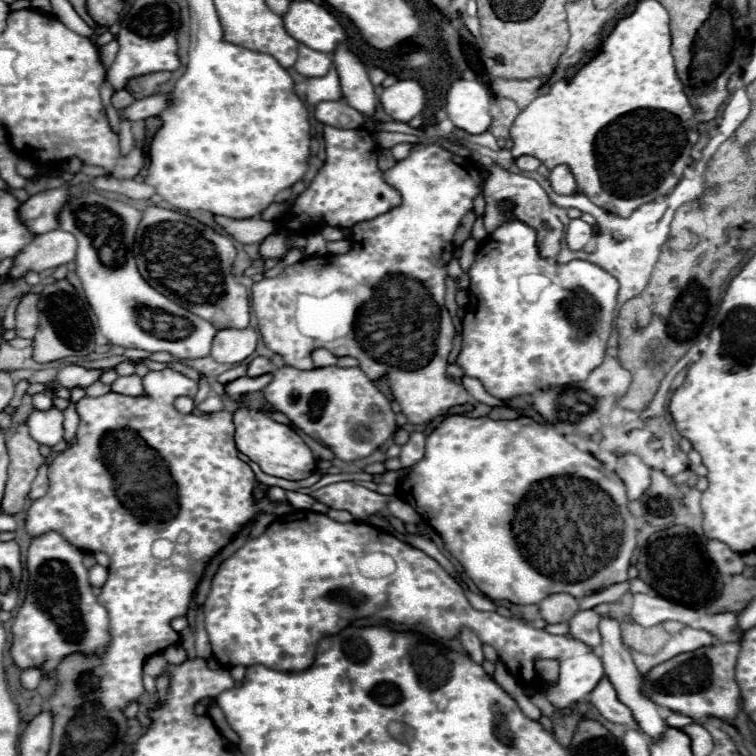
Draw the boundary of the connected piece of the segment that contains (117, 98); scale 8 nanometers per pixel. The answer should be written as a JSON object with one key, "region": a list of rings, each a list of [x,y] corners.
{"region":[[[122,88],[122,90],[116,90],[116,94],[112,96],[112,104],[118,108],[118,110],[124,110],[124,108],[128,108],[130,104],[134,102],[134,96],[126,90],[126,88]]]}

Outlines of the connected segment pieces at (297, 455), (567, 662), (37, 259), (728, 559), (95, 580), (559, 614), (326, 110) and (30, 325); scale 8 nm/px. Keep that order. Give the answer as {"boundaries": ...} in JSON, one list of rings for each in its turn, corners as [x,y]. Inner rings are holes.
{"boundaries":[[[[240,408],[238,412],[234,412],[234,424],[236,424],[238,450],[244,452],[250,460],[258,462],[266,474],[288,480],[302,480],[314,472],[316,460],[310,448],[290,426],[278,424],[272,418],[268,418],[262,410],[252,410],[252,408]]],[[[312,510],[278,516],[260,536],[246,540],[240,550],[222,562],[204,602],[204,624],[212,654],[226,670],[262,664],[280,672],[302,672],[314,664],[316,644],[322,638],[338,634],[362,616],[378,616],[404,626],[424,624],[434,636],[446,640],[458,638],[466,626],[482,644],[496,648],[522,688],[538,686],[564,714],[570,714],[570,706],[584,700],[604,678],[602,660],[584,642],[538,630],[546,628],[542,618],[530,624],[518,616],[506,618],[498,612],[474,610],[462,586],[422,550],[366,522],[340,524]],[[536,658],[550,658],[560,664],[556,684],[544,686],[534,668]]],[[[56,228],[52,232],[44,232],[34,236],[34,240],[14,258],[14,266],[10,270],[12,278],[22,278],[28,270],[42,272],[48,268],[56,268],[72,262],[76,256],[76,236]]],[[[710,540],[706,546],[712,562],[716,564],[718,572],[722,574],[742,574],[744,570],[744,560],[738,552],[732,552],[724,542],[720,540]]],[[[94,566],[94,568],[90,568],[90,584],[92,586],[102,586],[104,582],[106,582],[106,578],[108,578],[108,570],[104,568],[104,566]]],[[[568,594],[546,596],[538,606],[540,606],[540,616],[548,624],[568,622],[578,612],[578,600],[574,596],[568,596]]],[[[320,102],[316,106],[316,120],[320,120],[322,124],[334,126],[334,128],[362,128],[366,118],[354,110],[352,106],[348,106],[346,102]]],[[[26,294],[20,302],[18,314],[16,314],[16,332],[22,338],[32,338],[36,328],[38,328],[38,296],[36,294]]]]}

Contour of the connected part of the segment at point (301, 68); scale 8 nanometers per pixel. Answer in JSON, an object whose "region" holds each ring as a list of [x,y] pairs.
{"region":[[[298,44],[298,60],[294,64],[296,72],[302,76],[324,76],[332,66],[332,56],[312,50],[306,44]]]}

